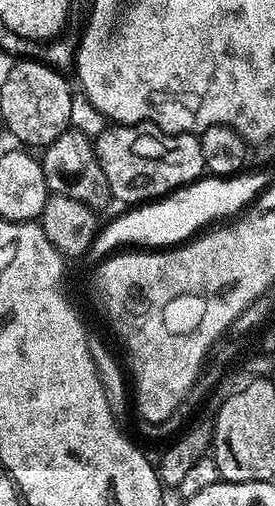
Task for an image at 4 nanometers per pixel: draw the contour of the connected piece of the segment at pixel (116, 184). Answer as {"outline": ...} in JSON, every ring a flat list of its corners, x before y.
{"outline":[[114,124,96,137,94,149,100,170,108,178,111,197,123,200,126,206,153,202,176,188,193,184,204,172,198,136,188,132,161,132,146,124]]}

